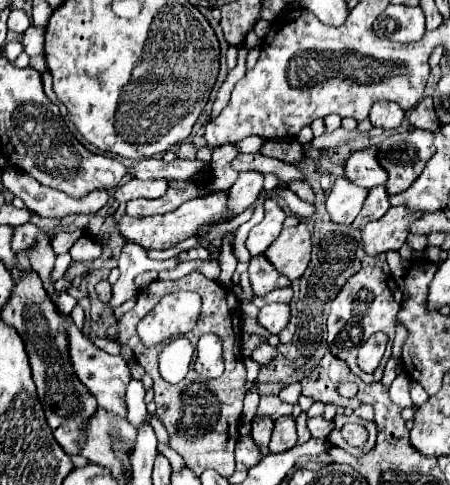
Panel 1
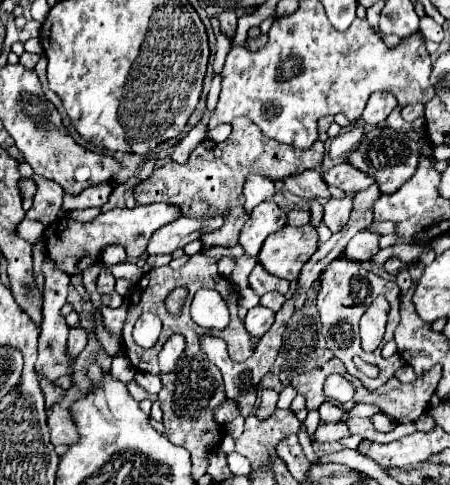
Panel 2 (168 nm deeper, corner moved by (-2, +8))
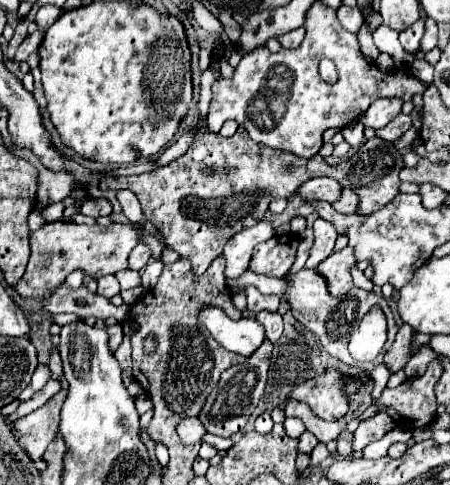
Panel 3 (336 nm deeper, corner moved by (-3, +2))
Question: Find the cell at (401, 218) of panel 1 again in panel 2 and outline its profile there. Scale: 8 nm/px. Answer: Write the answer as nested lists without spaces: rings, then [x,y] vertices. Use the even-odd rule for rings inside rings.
[[[365,228],[349,240],[349,244],[345,248],[345,256],[355,260],[355,262],[369,260],[379,252],[379,240],[381,240],[381,234],[371,232],[369,228]]]

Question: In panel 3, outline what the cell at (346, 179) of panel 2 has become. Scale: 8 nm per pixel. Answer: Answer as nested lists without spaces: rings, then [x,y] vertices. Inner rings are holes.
[[[310,178],[308,182],[304,182],[298,188],[298,196],[304,202],[312,202],[312,200],[322,200],[322,202],[334,202],[340,194],[342,186],[338,186],[338,182],[330,180],[330,178]]]

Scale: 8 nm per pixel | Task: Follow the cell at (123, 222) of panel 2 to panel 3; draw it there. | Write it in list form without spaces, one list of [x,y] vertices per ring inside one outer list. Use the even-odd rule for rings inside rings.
[[[50,222],[30,232],[30,260],[24,276],[12,286],[24,298],[42,298],[42,294],[50,294],[58,282],[62,282],[72,270],[82,268],[88,276],[100,278],[106,274],[116,274],[126,268],[126,258],[130,250],[138,244],[138,232],[132,224],[116,224],[110,226],[80,226],[74,222]]]

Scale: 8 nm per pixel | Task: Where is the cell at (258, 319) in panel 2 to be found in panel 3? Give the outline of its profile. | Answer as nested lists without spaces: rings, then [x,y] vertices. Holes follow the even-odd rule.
[[[204,308],[200,312],[200,322],[210,330],[210,334],[230,352],[240,356],[252,356],[254,350],[264,342],[262,326],[252,318],[232,320],[220,308]]]

